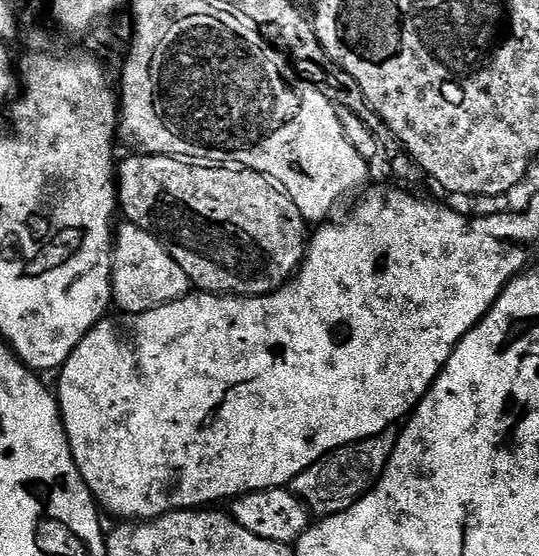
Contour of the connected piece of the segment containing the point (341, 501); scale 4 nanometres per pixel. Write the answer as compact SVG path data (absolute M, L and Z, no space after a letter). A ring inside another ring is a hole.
M391 428L371 438L362 438L358 442L349 442L347 446L336 448L294 477L292 489L295 496L306 503L311 511L319 510L322 516L347 509L381 478L397 443L398 430Z

